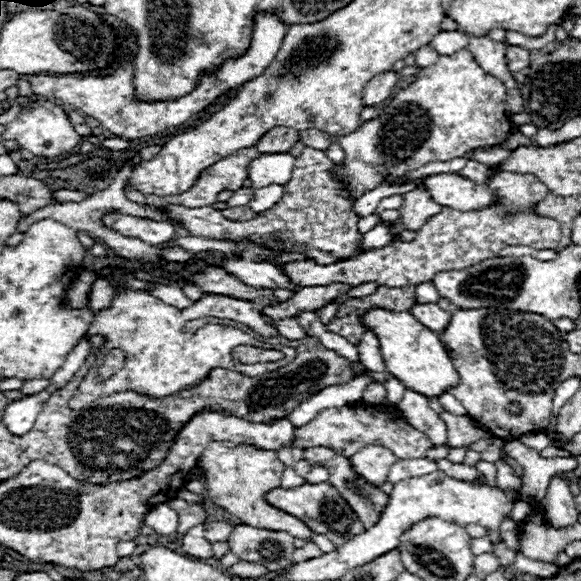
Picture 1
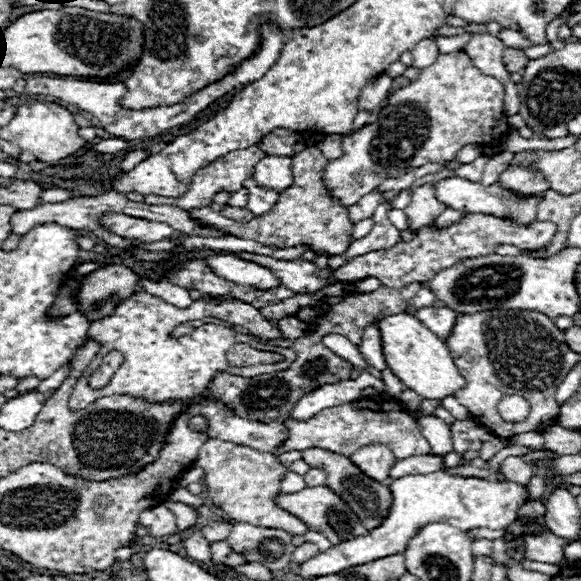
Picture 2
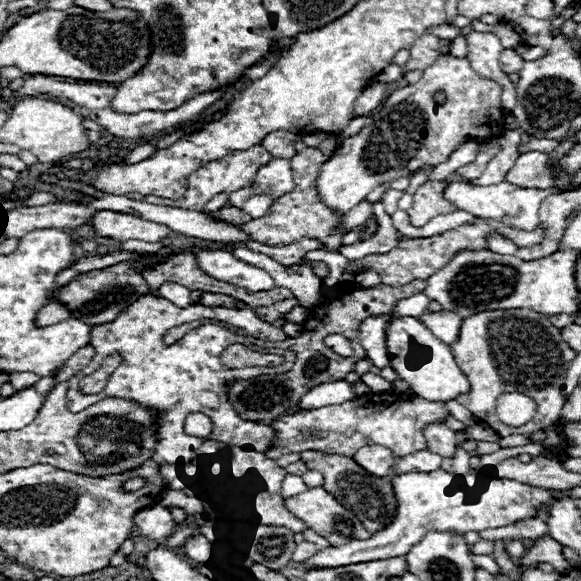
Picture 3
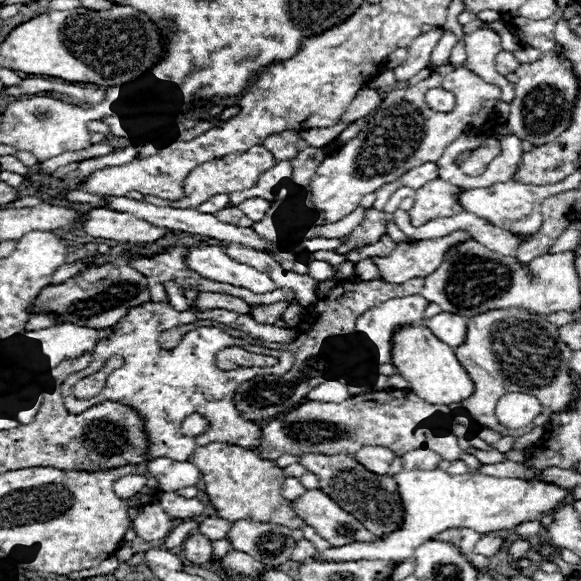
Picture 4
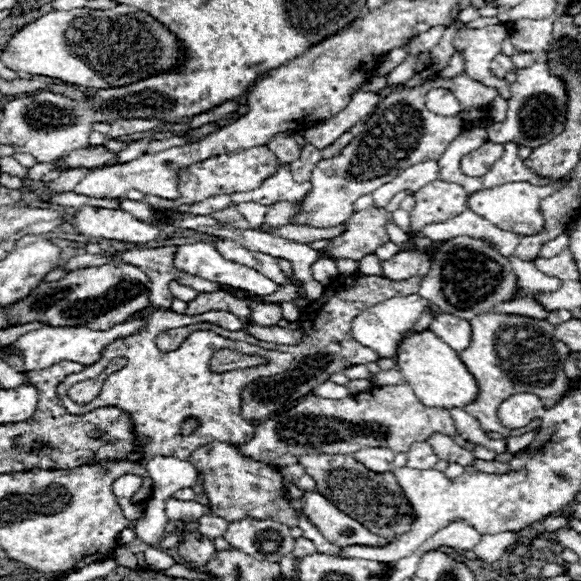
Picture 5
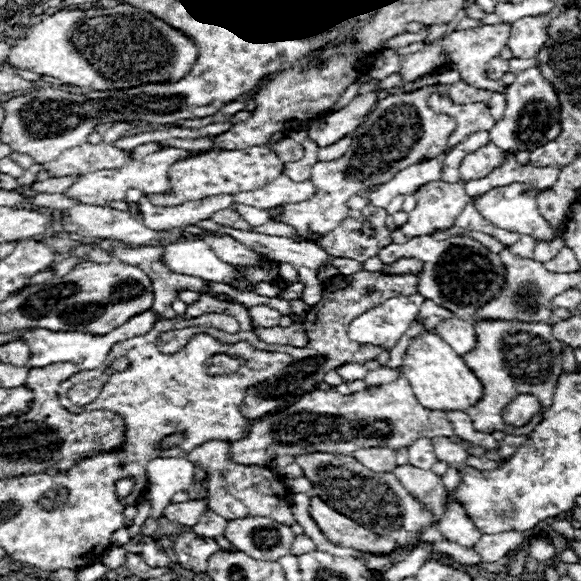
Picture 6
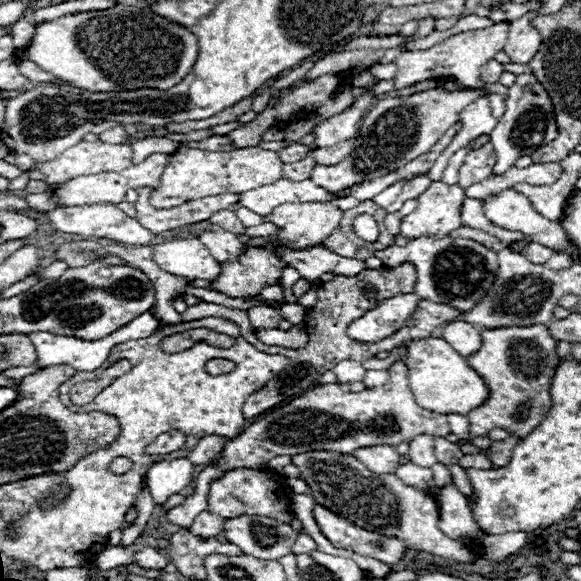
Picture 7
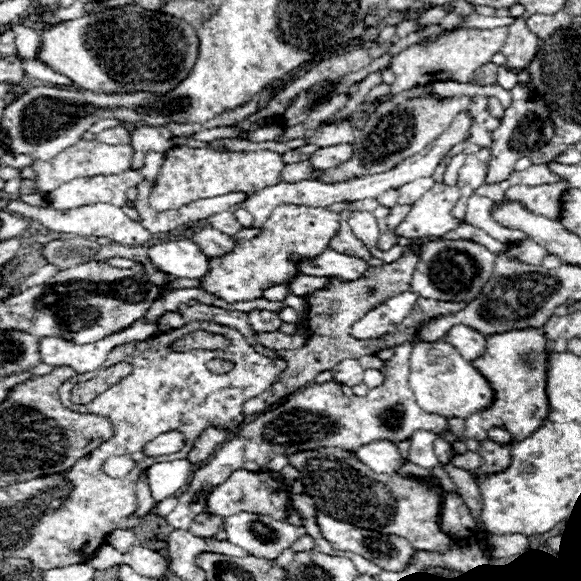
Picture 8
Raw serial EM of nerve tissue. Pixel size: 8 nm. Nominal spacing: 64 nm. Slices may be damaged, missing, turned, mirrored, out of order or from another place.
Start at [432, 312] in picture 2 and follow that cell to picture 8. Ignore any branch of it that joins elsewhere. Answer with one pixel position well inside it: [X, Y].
[471, 344]

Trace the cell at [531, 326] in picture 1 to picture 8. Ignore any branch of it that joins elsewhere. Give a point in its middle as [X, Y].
[516, 364]

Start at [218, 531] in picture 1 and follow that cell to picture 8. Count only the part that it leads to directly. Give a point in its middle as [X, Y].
[206, 525]

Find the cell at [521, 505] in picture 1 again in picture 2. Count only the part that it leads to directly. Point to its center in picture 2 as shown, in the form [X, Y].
[533, 509]

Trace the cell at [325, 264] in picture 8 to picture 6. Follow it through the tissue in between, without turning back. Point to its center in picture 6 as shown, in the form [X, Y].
[306, 257]

